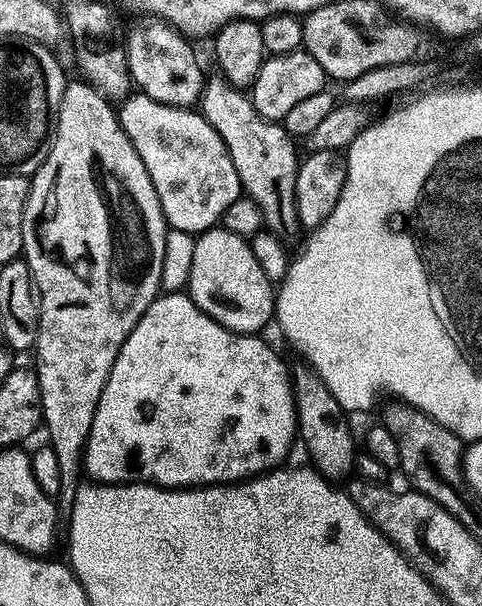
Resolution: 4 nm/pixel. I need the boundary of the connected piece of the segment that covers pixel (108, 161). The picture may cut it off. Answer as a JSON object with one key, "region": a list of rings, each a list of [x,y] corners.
{"region":[[[88,82],[80,83],[66,83],[61,105],[57,111],[57,127],[55,129],[57,145],[55,156],[58,156],[61,161],[57,164],[57,177],[53,180],[53,217],[45,224],[45,240],[51,247],[57,248],[59,254],[57,256],[67,266],[71,266],[75,271],[81,272],[81,276],[85,276],[85,280],[89,280],[89,284],[93,284],[93,292],[101,292],[101,304],[109,304],[109,308],[73,308],[73,312],[81,312],[81,320],[45,320],[45,332],[42,332],[42,330],[37,331],[37,343],[35,345],[37,364],[35,363],[35,371],[37,381],[41,387],[43,424],[46,429],[49,427],[49,436],[53,439],[51,447],[55,458],[59,458],[59,470],[61,471],[59,500],[62,505],[65,503],[65,506],[72,505],[77,493],[77,485],[79,483],[77,466],[80,467],[82,465],[83,449],[88,441],[89,431],[93,425],[93,415],[97,409],[97,403],[103,394],[103,386],[107,386],[107,378],[111,374],[111,366],[118,354],[121,353],[123,342],[130,336],[131,330],[138,324],[138,320],[146,312],[147,306],[157,299],[162,289],[161,278],[164,266],[164,250],[166,248],[166,236],[169,229],[165,223],[165,216],[162,214],[162,204],[159,202],[158,194],[155,192],[154,183],[151,182],[150,175],[147,174],[147,168],[143,165],[143,160],[139,158],[133,142],[126,138],[124,130],[121,129],[118,113],[115,111],[115,108],[112,108],[114,105],[105,96],[98,93],[92,84]]]}

